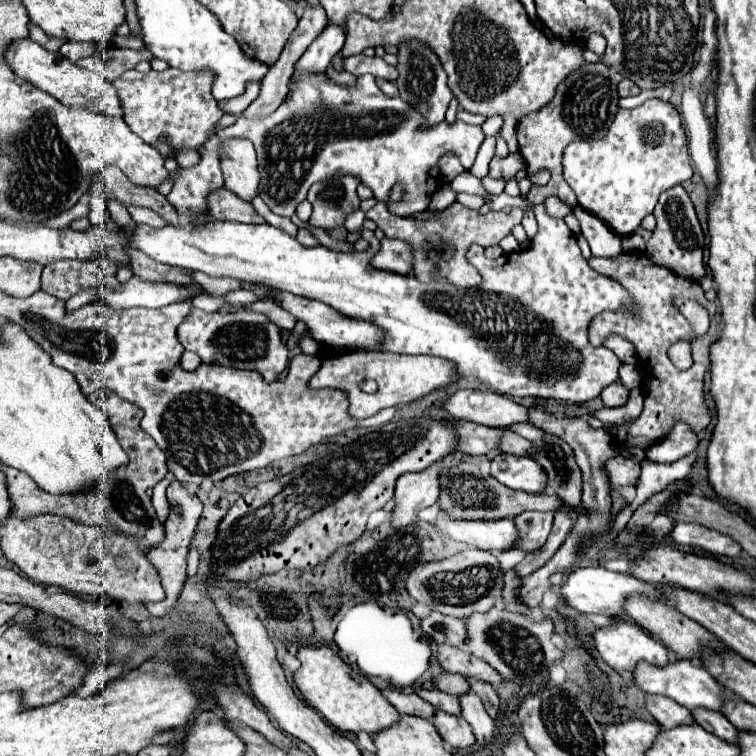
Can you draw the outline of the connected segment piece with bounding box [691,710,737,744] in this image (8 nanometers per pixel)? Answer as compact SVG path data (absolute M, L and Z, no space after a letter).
M691 710L693 720L703 726L707 732L719 736L725 742L735 744L737 742L737 728L721 714L715 710Z

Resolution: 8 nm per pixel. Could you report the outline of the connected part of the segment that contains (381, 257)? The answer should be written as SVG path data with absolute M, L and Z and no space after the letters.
M381 240L379 252L371 258L371 266L377 270L387 270L395 274L409 274L411 272L411 248L399 240Z

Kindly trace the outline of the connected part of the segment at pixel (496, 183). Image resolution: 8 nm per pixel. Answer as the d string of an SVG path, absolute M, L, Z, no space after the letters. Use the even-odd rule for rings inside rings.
M485 177L481 179L481 183L484 188L491 194L501 194L504 191L506 182L503 180L495 180L490 177Z

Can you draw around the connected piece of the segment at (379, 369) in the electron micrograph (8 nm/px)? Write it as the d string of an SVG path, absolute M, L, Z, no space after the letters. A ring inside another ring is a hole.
M341 352L331 354L323 360L319 372L311 378L311 388L337 388L349 392L349 414L353 418L369 418L383 408L407 404L419 400L435 390L447 388L457 382L461 376L455 370L453 362L431 356L409 356L409 354L391 354L391 352ZM375 380L377 392L365 394L359 390L359 382Z

